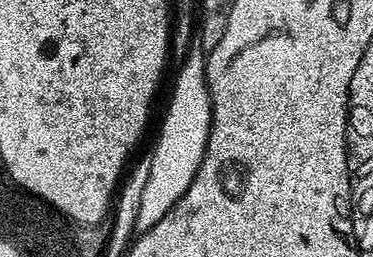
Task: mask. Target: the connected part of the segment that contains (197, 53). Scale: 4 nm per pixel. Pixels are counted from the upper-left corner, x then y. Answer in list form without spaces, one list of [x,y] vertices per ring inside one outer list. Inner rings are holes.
[[[195,42],[189,48],[188,54],[178,72],[172,98],[166,108],[162,124],[160,120],[158,135],[155,137],[150,152],[150,173],[141,197],[138,216],[136,217],[135,233],[137,235],[142,235],[150,230],[156,222],[160,222],[160,219],[164,218],[164,214],[170,212],[172,206],[183,197],[184,191],[188,190],[188,186],[195,180],[200,162],[203,161],[203,154],[211,128],[211,96],[207,88],[206,57],[205,47],[201,43]]]

